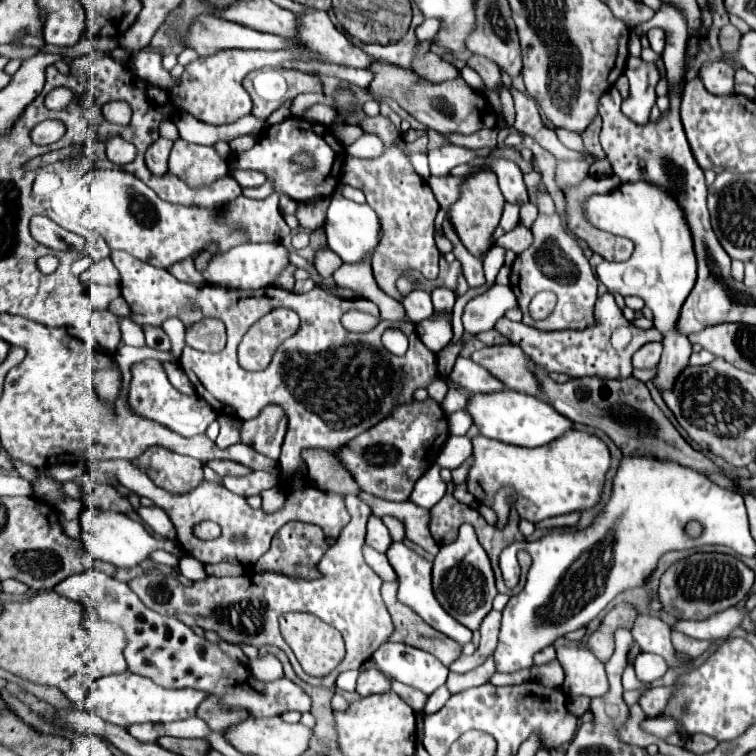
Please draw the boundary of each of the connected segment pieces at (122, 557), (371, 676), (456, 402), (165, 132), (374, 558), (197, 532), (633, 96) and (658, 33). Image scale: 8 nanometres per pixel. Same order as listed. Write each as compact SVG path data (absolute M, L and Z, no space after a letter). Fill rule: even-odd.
M84 508L80 514L80 540L84 544L84 550L104 562L110 562L114 566L130 568L140 564L152 550L156 550L160 544L156 538L152 538L146 528L132 520L126 514L114 512L114 510L102 510L102 508Z
M376 670L360 672L358 686L356 686L356 692L360 696L372 696L372 694L388 692L388 690L390 690L390 682L382 672L376 672Z
M448 390L448 394L446 394L446 398L442 400L442 408L444 408L444 412L446 415L452 414L452 412L456 412L456 410L462 410L466 406L466 396L460 392L460 390Z
M162 120L160 122L160 136L168 138L168 140L178 140L178 128L174 126L172 120Z
M364 546L364 560L368 562L368 566L384 580L384 582L392 582L396 580L396 572L392 570L392 566L388 564L386 554L380 554L368 546Z
M200 522L194 526L194 536L200 540L216 540L220 536L220 526L216 522Z
M628 58L624 74L630 80L630 98L622 102L622 112L634 124L646 124L650 120L650 110L656 104L656 84L660 72L656 62L644 62L642 58Z
M652 28L648 30L648 40L650 40L650 46L656 54L662 54L664 50L664 30L662 28Z

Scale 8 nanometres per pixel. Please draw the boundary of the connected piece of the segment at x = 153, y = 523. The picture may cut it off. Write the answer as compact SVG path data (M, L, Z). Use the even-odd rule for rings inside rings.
M140 506L138 514L140 514L140 518L142 518L156 534L164 536L165 539L173 540L176 538L174 525L169 520L166 512L161 508L158 508L158 506L148 506L148 508Z

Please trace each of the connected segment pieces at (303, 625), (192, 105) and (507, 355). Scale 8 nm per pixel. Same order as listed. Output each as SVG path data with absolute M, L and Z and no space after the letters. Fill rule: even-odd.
M288 612L280 616L280 632L292 652L296 654L298 662L302 664L304 672L310 676L328 676L344 658L346 654L345 644L340 632L306 612Z
M228 48L228 50L218 50L216 54L206 56L206 58L200 56L198 60L190 62L190 64L184 68L184 74L182 74L178 86L174 86L172 92L170 92L170 100L172 100L172 104L174 104L176 108L190 112L192 116L196 116L198 120L202 120L202 122L206 122L206 124L232 124L232 122L236 122L238 118L251 114L252 100L242 85L244 76L246 76L248 72L252 72L252 70L262 68L262 66L282 66L282 64L288 62L288 60L290 60L290 62L294 62L294 60L304 62L300 56L296 56L296 54L292 54L292 52L288 52L288 50L240 50L240 48Z
M484 346L470 356L476 364L486 368L492 376L496 376L508 390L516 390L522 394L540 394L540 384L528 366L534 366L520 348L508 346Z

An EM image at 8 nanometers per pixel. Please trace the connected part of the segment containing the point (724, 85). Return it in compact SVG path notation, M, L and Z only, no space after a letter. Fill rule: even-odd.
M706 62L698 70L698 78L710 93L728 95L734 92L734 68L724 62Z

